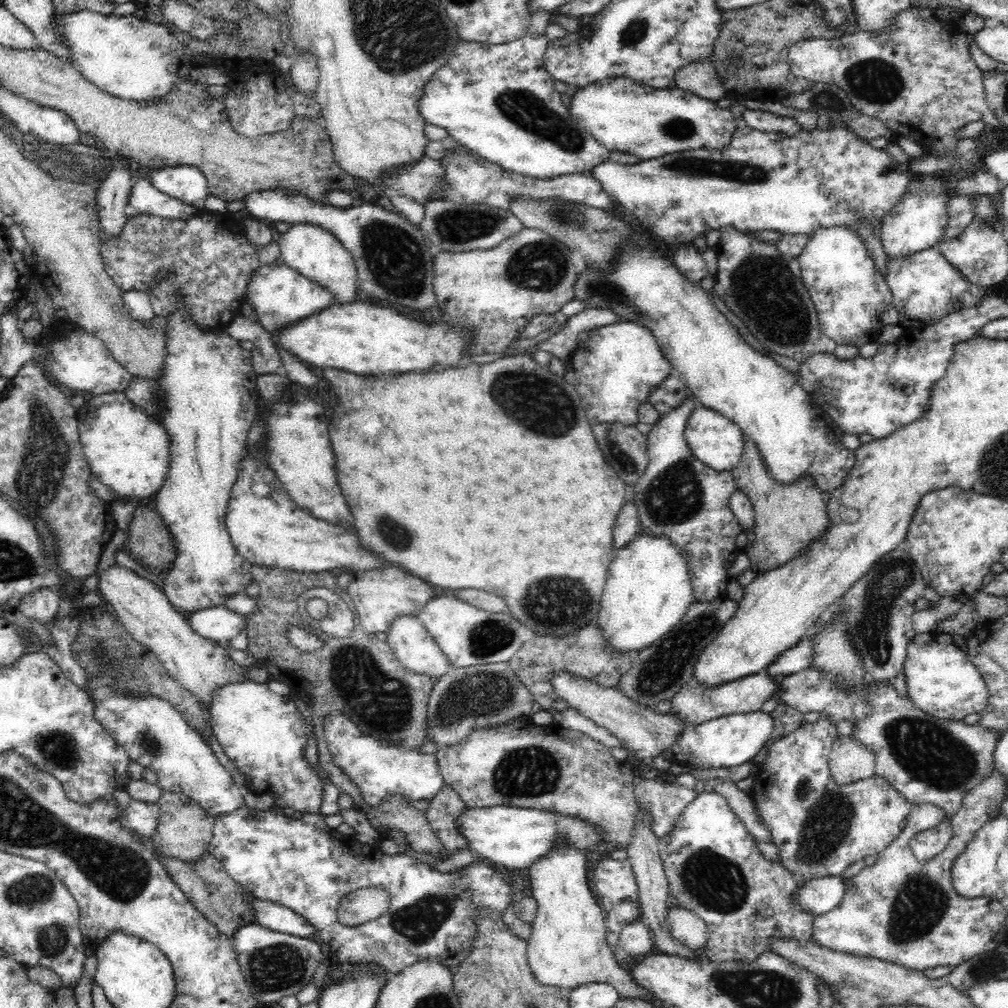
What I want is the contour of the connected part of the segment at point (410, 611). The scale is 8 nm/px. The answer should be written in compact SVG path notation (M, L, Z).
M400 566L356 571L351 575L352 580L345 590L358 610L359 626L368 634L385 632L387 628L390 628L392 621L399 616L417 616L434 594L432 585L418 579Z

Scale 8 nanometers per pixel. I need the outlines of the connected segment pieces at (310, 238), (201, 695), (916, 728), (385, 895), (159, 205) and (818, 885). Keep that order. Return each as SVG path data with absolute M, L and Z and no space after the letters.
M298 222L281 234L277 244L280 246L279 258L288 268L329 290L338 304L355 301L357 270L353 256L331 232L315 224Z
M110 565L98 573L98 582L95 583L93 595L98 594L114 608L116 616L120 619L123 627L131 634L132 638L148 651L153 652L162 661L164 668L178 681L182 687L189 690L200 704L208 707L214 689L225 684L248 681L246 679L246 666L238 665L229 657L229 646L203 638L196 634L189 626L187 615L174 608L167 599L166 594L158 588L154 582L139 576L130 568L119 565Z
M808 667L781 678L775 696L780 702L784 702L802 714L819 712L822 716L832 720L852 721L854 730L851 732L851 737L876 754L876 775L892 784L906 800L910 801L910 804L928 803L946 811L944 822L940 822L934 828L918 832L910 838L910 848L920 862L926 862L926 860L938 856L948 846L948 842L952 838L950 817L962 808L962 800L966 796L966 792L972 790L974 786L978 786L995 769L993 767L993 752L999 739L996 731L983 728L978 723L970 726L970 724L965 724L963 720L936 718L916 707L908 695L905 698L899 696L892 683L870 679L865 687L859 689L858 687L844 687L840 681L832 681L826 672Z
M382 887L358 889L340 899L337 915L341 924L356 927L382 916L389 904L390 893Z
M140 178L131 186L126 206L128 219L140 213L172 220L186 220L200 210L160 192L152 186L149 178Z
M841 875L808 878L803 886L797 888L797 893L795 894L797 899L795 902L797 902L797 905L802 910L807 910L814 916L818 916L826 914L826 912L830 912L833 908L838 907L840 902L842 902L844 893L845 879Z

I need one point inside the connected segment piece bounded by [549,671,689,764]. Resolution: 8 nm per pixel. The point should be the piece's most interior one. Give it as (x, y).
(645, 733)

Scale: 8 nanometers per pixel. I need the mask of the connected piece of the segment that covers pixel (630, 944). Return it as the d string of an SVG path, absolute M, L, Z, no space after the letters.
M641 917L634 918L619 937L619 942L613 947L614 959L622 969L643 957L652 955L655 950L653 932L641 921Z

